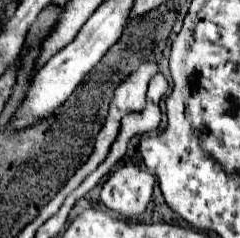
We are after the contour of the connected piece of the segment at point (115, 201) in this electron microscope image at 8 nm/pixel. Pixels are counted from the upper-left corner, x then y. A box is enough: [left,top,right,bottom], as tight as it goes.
[100,165,154,217]

